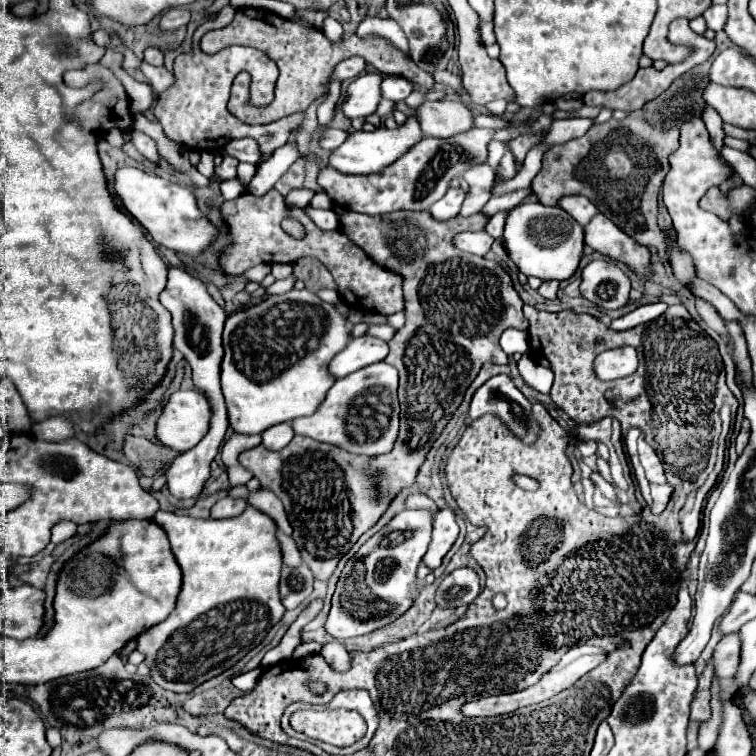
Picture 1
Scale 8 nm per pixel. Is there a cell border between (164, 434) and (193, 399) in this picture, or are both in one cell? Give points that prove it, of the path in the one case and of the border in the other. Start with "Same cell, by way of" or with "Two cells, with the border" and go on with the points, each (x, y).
Same cell, by way of (177, 424)

